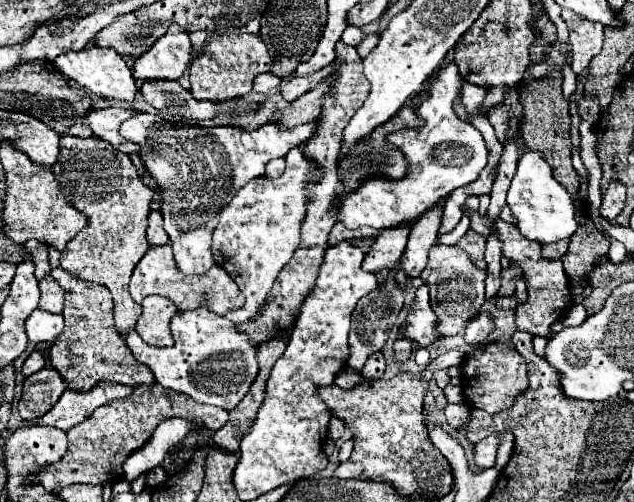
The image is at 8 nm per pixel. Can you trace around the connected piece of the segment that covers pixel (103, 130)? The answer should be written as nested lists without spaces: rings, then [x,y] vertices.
[[[110,107],[110,109],[94,109],[90,111],[84,121],[92,127],[92,131],[96,133],[96,137],[106,139],[108,143],[112,143],[118,151],[124,151],[126,155],[132,153],[140,153],[140,145],[134,145],[130,141],[126,141],[120,135],[120,125],[122,121],[126,121],[128,117],[132,117],[132,113],[138,113],[136,109],[124,109],[124,107]]]

